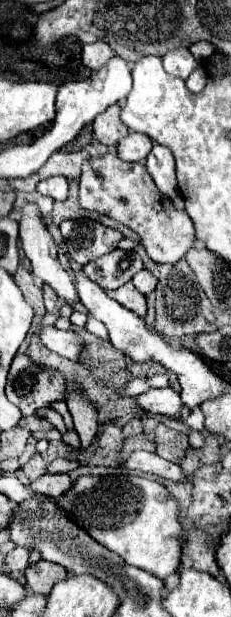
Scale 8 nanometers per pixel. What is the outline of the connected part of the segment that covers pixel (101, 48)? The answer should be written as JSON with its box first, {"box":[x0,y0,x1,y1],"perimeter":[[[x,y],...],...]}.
{"box":[81,41,115,71],"perimeter":[[[95,41],[89,45],[83,45],[83,53],[81,53],[81,61],[85,67],[89,67],[91,71],[101,69],[115,53],[111,51],[111,47],[105,41]]]}

